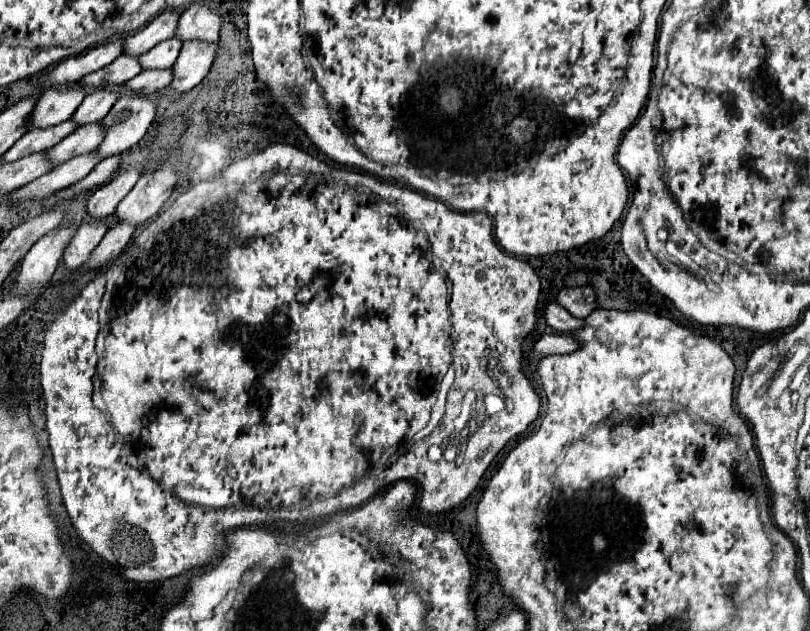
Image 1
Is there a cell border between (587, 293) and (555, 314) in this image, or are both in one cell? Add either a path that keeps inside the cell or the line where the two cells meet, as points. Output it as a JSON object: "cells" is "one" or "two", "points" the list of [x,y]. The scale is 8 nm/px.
{"cells":"two","points":[[556,301],[558,304],[560,304],[560,306],[566,307],[568,309],[568,312],[570,312],[572,316],[575,316],[576,318],[585,319]]}

